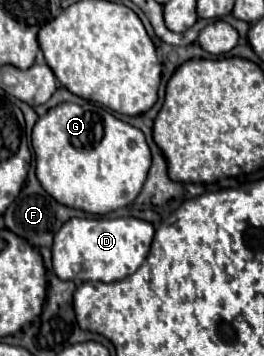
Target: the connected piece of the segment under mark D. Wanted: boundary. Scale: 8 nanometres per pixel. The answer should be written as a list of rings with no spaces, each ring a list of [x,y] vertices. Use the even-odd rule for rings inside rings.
[[[74,217],[68,219],[54,237],[52,265],[60,279],[68,281],[120,281],[134,273],[150,251],[154,227],[148,221],[134,217]]]

